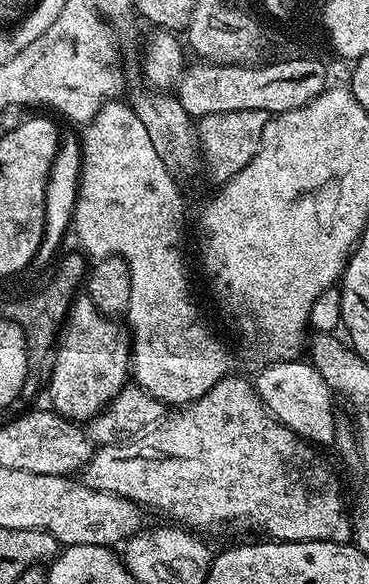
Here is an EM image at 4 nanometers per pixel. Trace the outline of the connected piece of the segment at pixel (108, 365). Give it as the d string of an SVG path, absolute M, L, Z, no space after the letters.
M85 294L76 295L67 312L66 323L62 327L57 347L53 352L53 363L49 368L49 384L51 380L50 407L58 412L64 420L86 422L103 411L114 400L122 388L128 387L131 371L131 337L122 323L110 316L104 316L93 306L93 302Z

